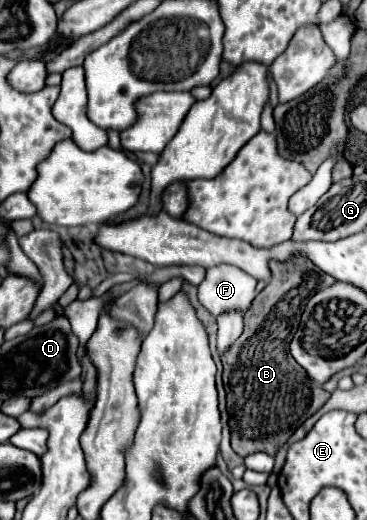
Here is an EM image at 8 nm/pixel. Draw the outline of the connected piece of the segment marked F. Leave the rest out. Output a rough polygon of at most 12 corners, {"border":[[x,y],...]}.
{"border":[[210,267],[198,301],[212,317],[246,313],[256,281],[234,267]]}

